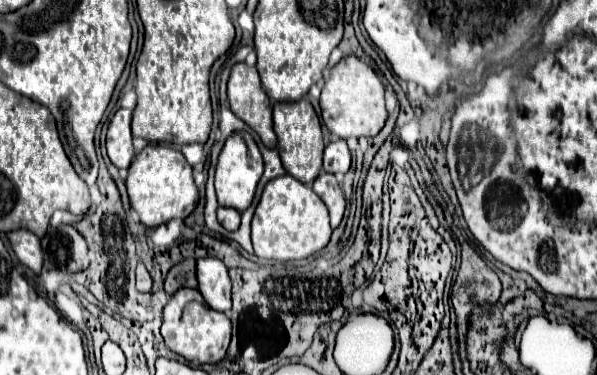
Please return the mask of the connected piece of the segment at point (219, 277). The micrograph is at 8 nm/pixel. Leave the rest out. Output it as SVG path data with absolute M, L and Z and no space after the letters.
M200 258L196 262L198 290L204 296L206 304L214 310L228 312L232 306L230 300L230 278L228 268L218 258Z

